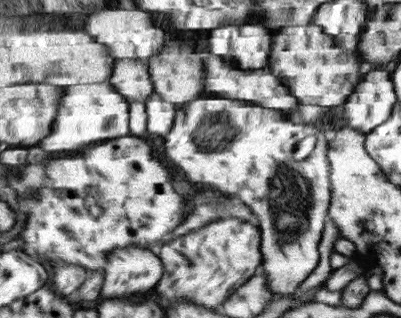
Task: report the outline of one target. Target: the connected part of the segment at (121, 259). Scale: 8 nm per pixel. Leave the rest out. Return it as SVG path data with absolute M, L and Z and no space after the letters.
M136 245L116 250L108 258L102 297L128 297L156 287L165 274L160 259L148 248Z

